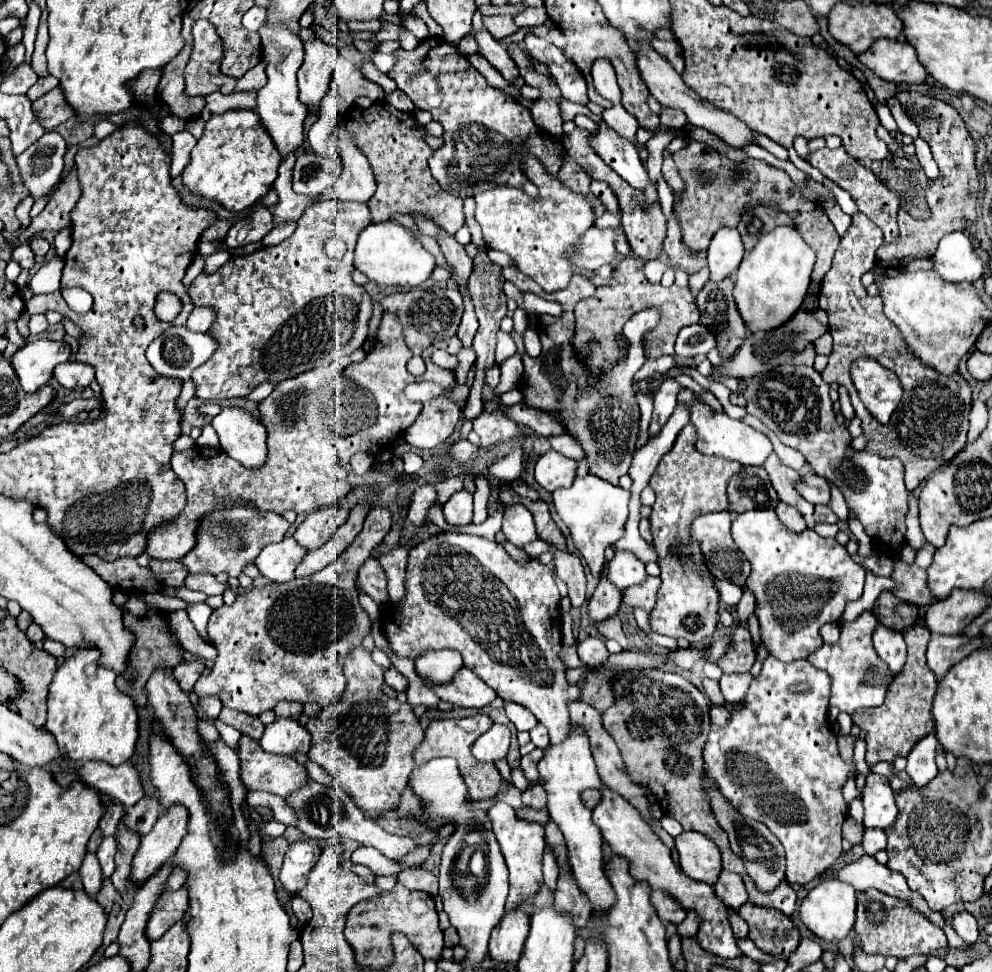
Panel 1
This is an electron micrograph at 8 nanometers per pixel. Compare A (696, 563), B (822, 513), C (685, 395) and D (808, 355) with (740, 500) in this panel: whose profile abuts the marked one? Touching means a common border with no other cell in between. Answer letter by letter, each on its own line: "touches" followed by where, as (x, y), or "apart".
A: touches (726, 487)
B: apart
C: touches (753, 465)
D: apart

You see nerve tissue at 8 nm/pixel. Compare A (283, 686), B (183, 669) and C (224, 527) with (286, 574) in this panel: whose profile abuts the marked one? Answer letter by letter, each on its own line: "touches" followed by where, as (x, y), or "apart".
A: touches (282, 581)
B: apart
C: touches (265, 546)

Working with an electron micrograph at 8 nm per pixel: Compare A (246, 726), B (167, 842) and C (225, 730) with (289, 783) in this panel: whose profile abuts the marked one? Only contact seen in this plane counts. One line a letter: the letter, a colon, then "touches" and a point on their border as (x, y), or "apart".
A: touches (250, 737)
B: apart
C: touches (238, 742)

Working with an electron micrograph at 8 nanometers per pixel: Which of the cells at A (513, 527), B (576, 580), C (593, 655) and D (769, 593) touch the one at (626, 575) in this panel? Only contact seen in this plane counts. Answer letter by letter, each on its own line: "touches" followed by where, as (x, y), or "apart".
A: apart
B: apart
C: apart
D: apart

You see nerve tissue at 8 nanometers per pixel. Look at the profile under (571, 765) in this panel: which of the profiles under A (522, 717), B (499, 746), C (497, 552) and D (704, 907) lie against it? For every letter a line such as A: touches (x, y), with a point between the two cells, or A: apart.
A: apart
B: apart
C: touches (562, 739)
D: touches (596, 826)

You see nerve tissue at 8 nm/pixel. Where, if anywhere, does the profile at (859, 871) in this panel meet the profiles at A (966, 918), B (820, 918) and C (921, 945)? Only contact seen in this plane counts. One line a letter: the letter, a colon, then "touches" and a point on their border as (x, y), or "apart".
A: touches (957, 934)
B: touches (846, 883)
C: touches (912, 906)

